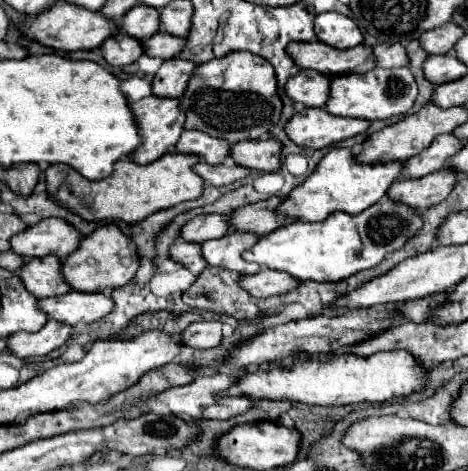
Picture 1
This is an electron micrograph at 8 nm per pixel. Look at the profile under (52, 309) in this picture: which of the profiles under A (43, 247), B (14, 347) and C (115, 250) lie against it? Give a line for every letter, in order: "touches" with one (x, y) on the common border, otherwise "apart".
A: apart
B: touches (60, 322)
C: touches (86, 292)

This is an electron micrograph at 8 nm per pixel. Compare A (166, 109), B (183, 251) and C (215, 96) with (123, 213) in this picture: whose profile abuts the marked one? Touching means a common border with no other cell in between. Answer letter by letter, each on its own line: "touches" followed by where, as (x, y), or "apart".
A: touches (150, 162)
B: apart
C: apart

